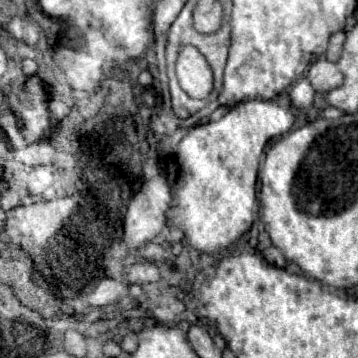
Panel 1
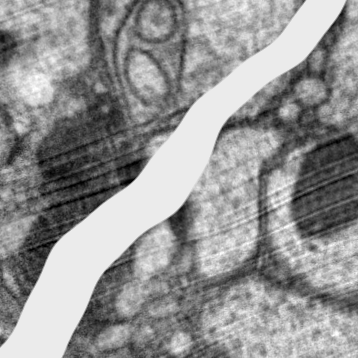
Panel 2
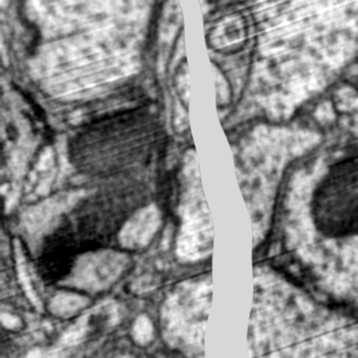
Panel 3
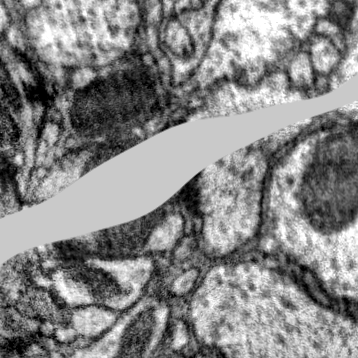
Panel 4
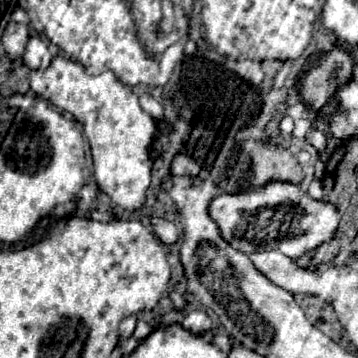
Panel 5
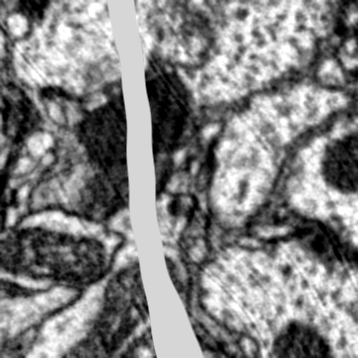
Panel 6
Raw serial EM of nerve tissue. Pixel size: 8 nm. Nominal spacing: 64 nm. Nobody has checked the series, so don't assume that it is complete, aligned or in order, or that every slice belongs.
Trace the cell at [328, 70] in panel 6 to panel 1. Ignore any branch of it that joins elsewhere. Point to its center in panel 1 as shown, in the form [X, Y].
[302, 97]

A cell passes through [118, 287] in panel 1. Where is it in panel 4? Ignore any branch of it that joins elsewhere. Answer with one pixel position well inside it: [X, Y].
[91, 321]

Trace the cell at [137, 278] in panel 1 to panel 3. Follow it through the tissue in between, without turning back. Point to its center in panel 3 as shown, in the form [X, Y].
[146, 286]

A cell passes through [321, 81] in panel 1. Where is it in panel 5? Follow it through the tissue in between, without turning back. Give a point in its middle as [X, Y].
[15, 38]

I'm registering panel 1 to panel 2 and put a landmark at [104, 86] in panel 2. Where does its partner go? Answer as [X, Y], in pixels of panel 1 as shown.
[151, 76]

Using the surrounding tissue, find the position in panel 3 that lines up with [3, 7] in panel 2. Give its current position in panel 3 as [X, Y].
[46, 3]

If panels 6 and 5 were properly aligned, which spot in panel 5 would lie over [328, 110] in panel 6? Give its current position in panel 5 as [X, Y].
[43, 90]

